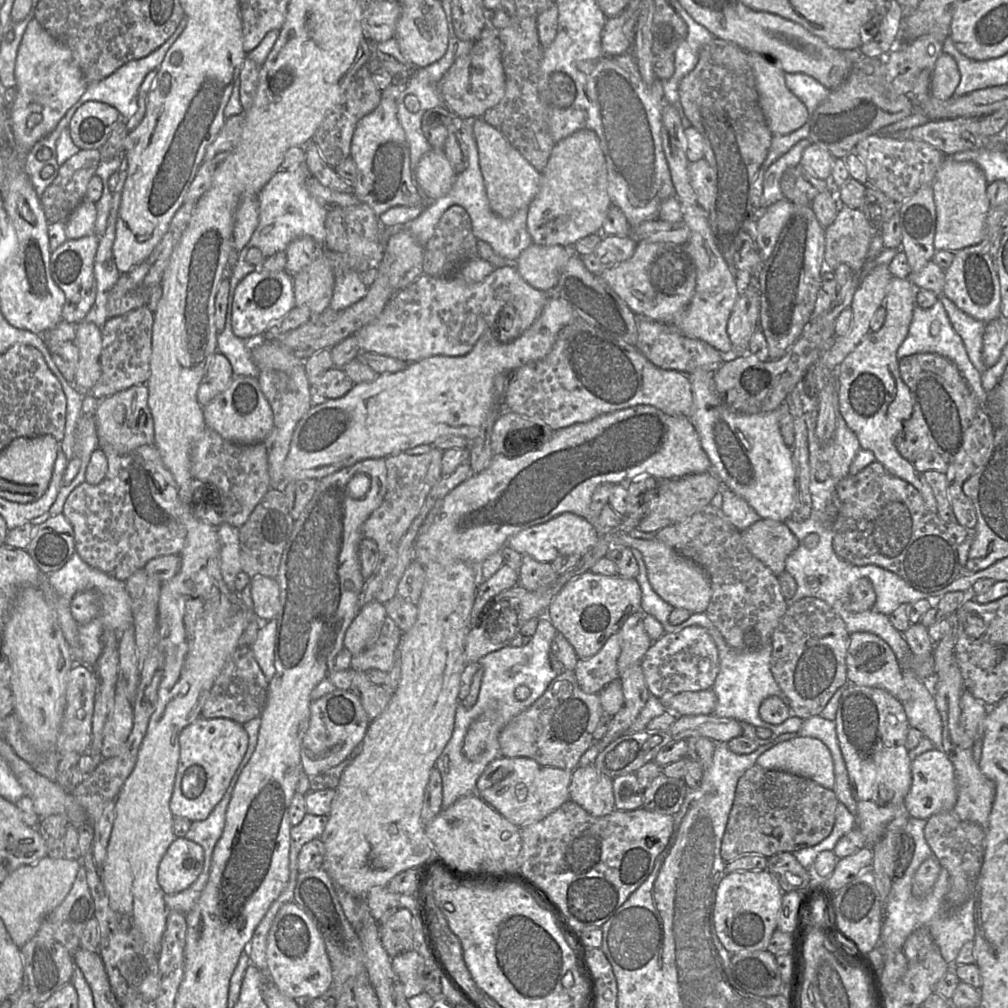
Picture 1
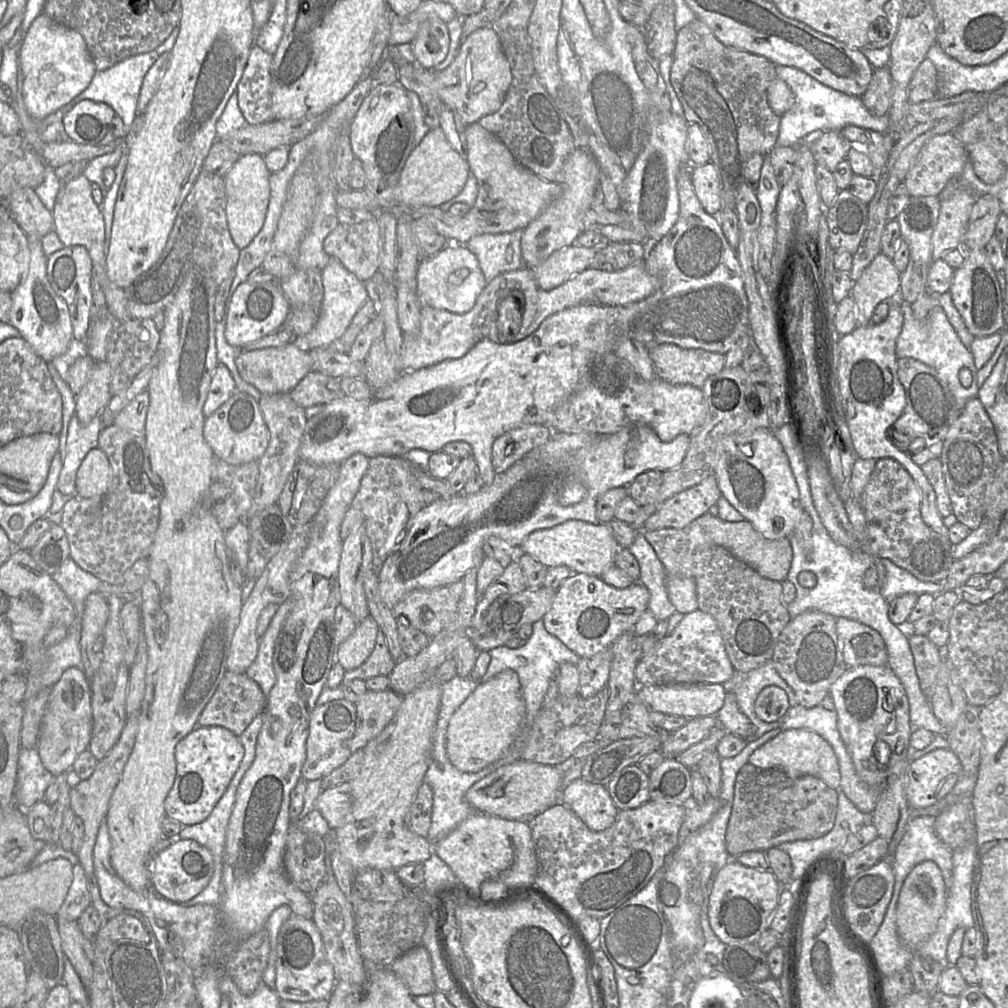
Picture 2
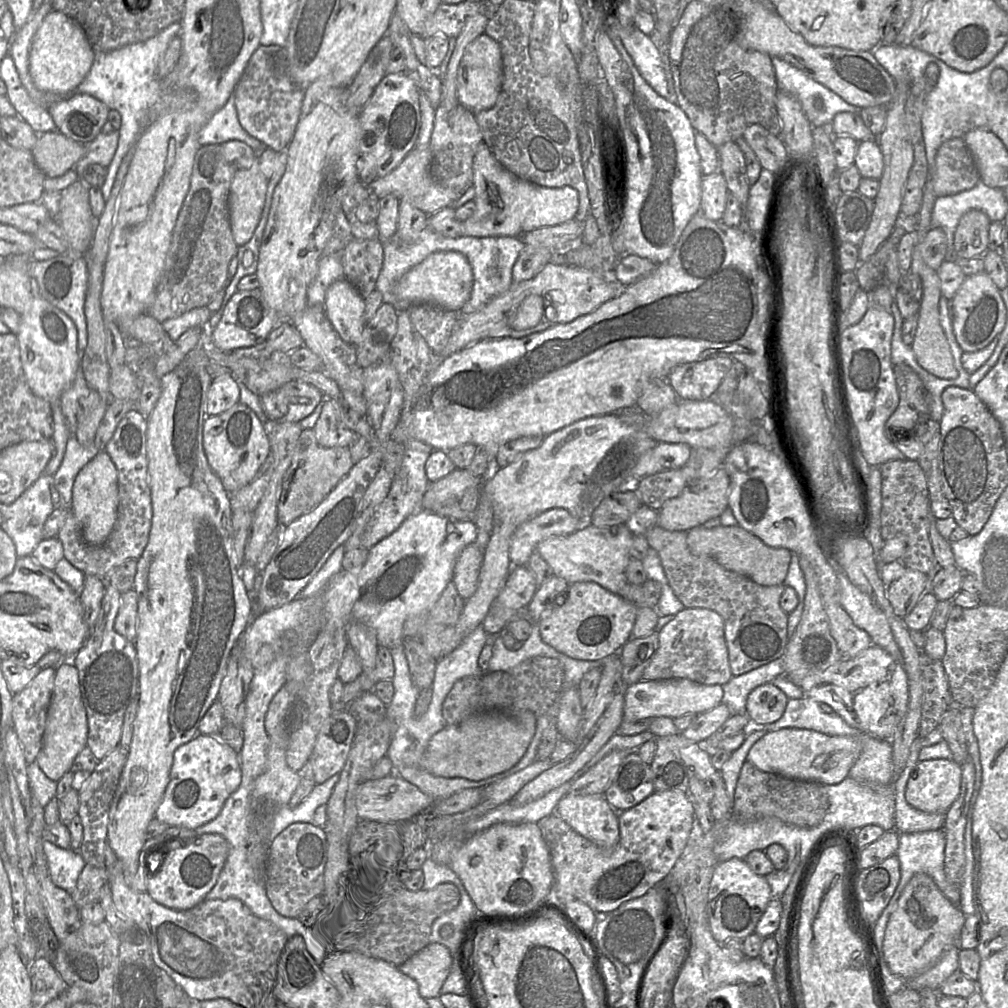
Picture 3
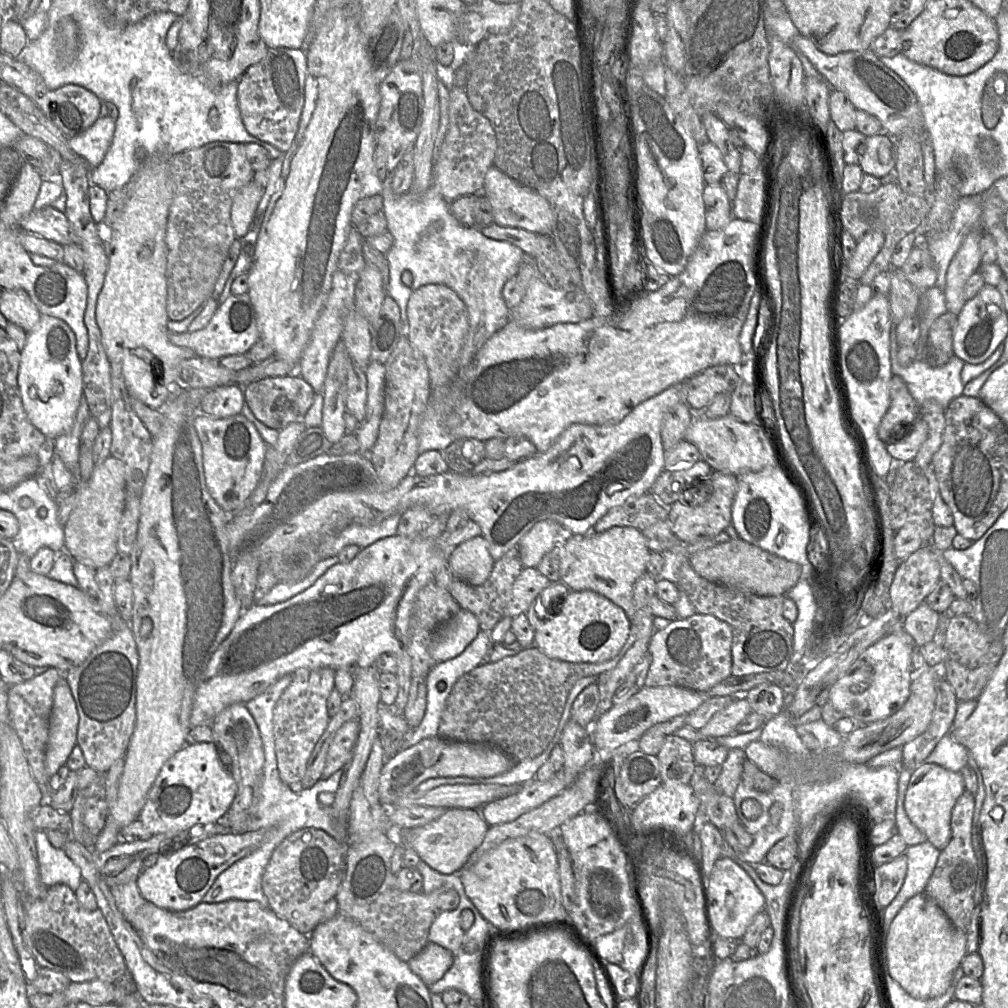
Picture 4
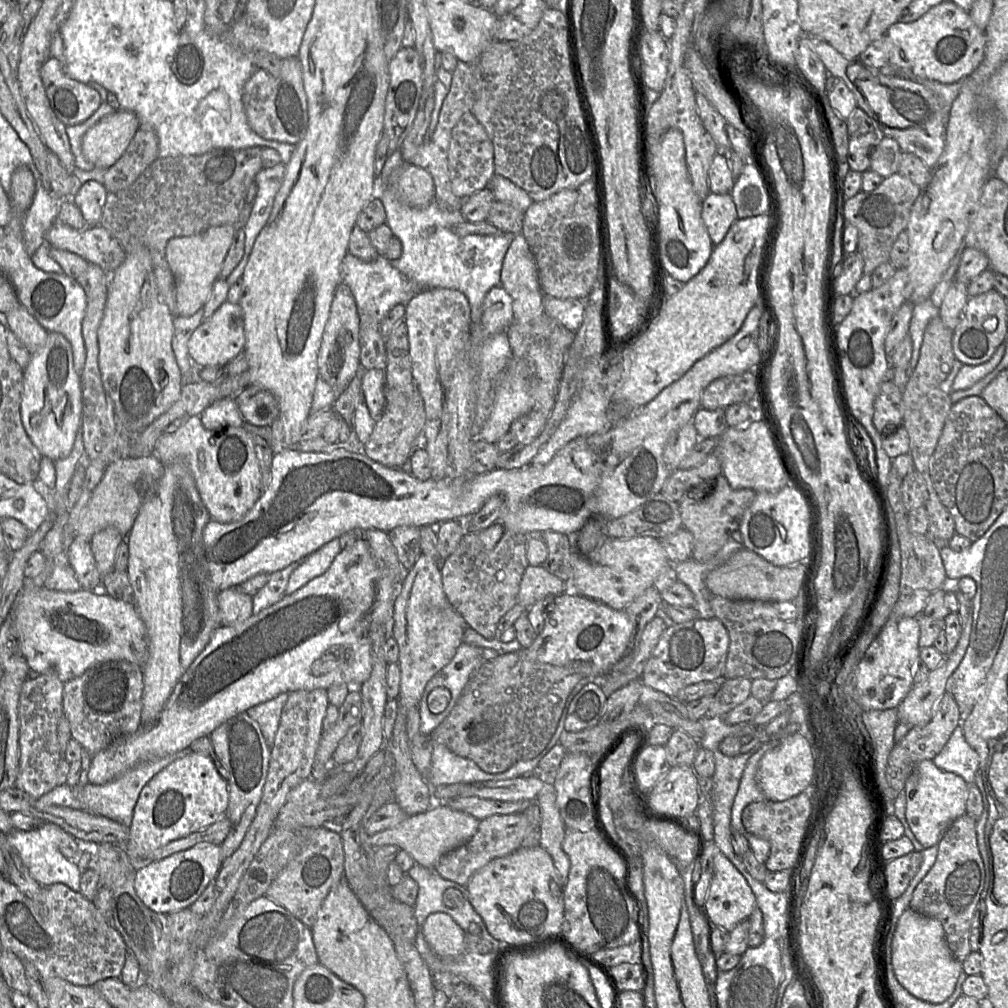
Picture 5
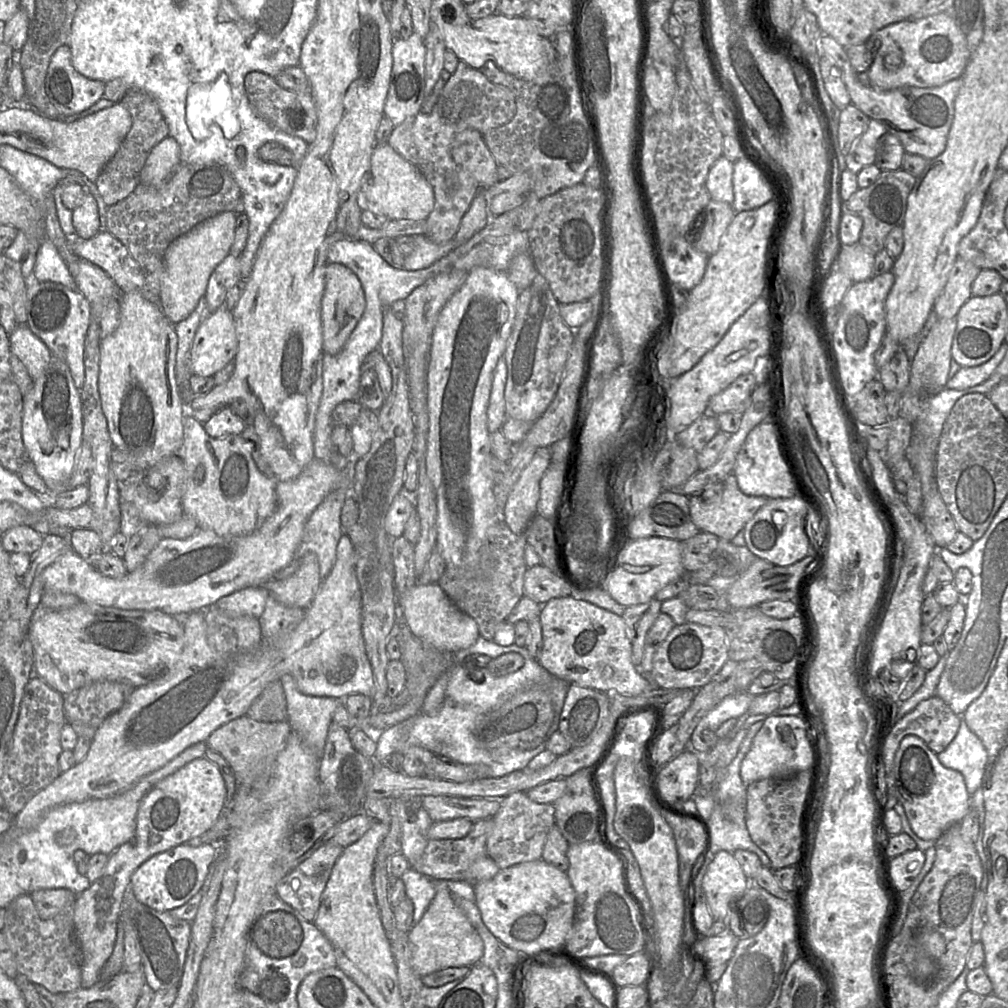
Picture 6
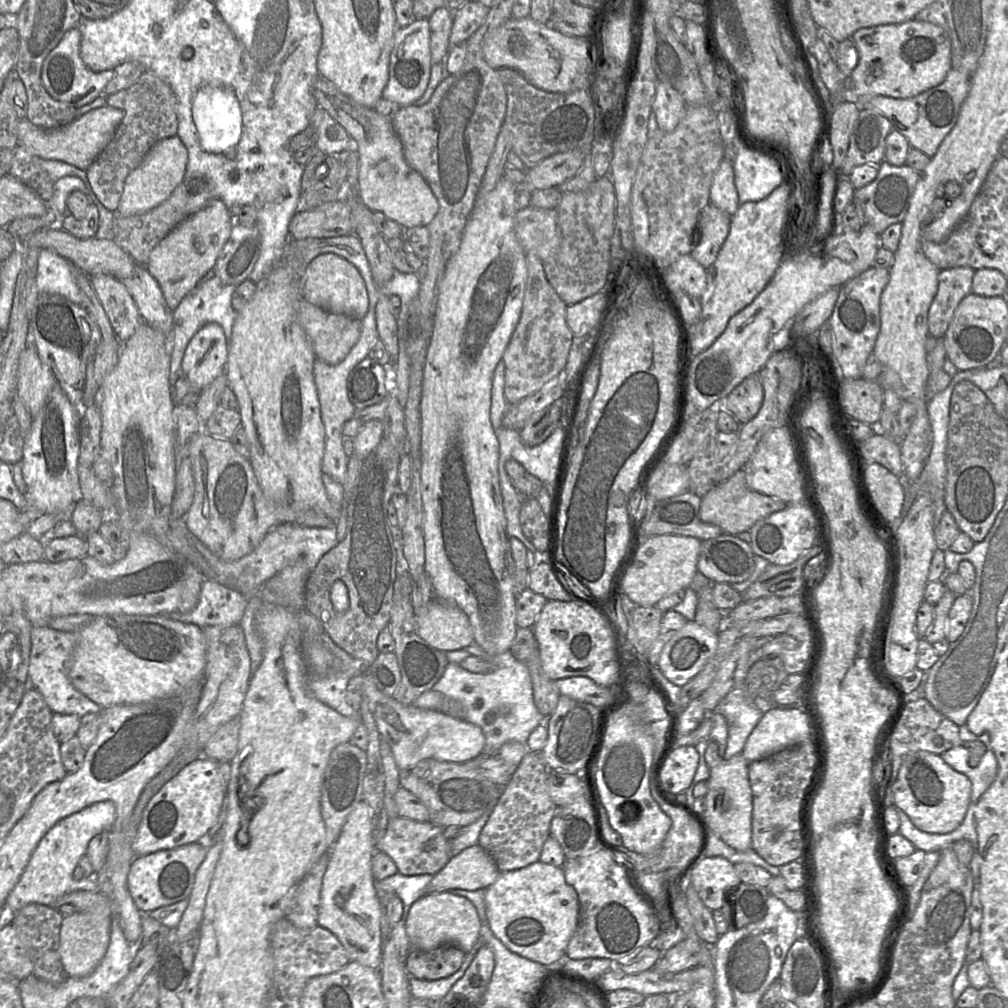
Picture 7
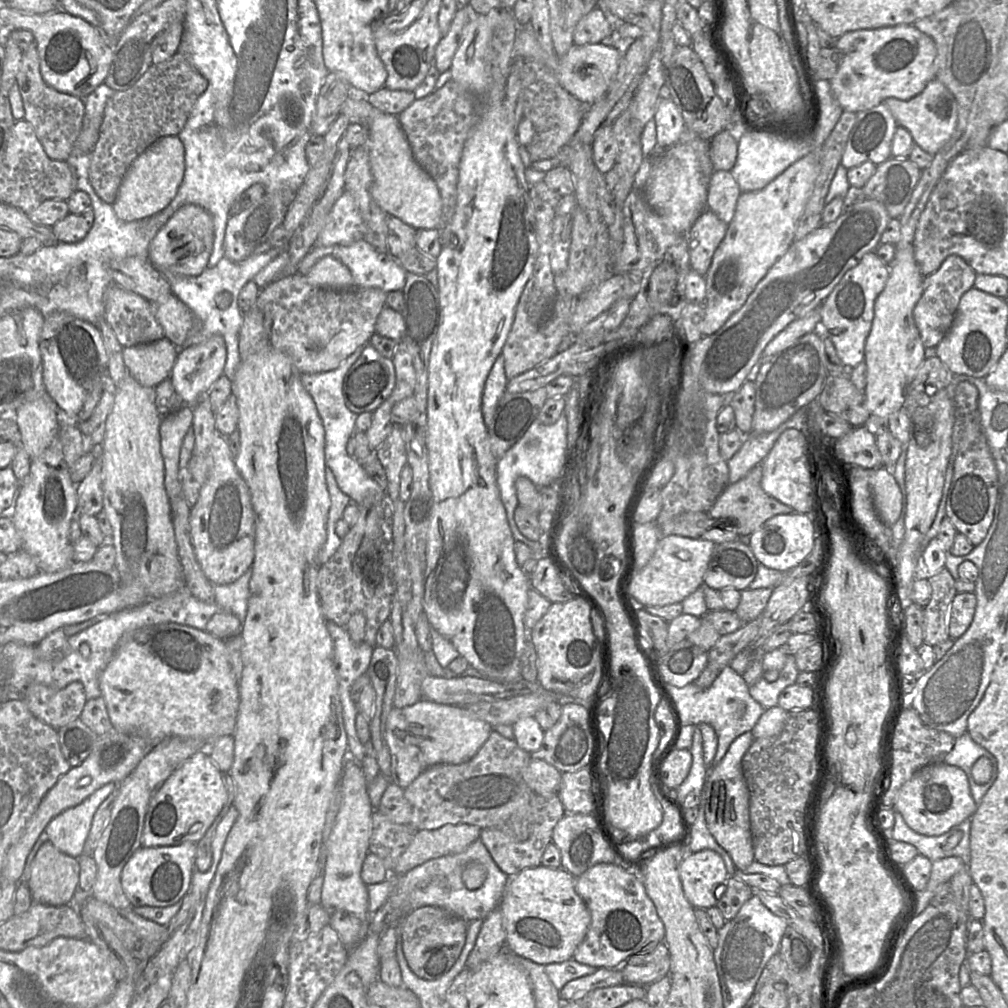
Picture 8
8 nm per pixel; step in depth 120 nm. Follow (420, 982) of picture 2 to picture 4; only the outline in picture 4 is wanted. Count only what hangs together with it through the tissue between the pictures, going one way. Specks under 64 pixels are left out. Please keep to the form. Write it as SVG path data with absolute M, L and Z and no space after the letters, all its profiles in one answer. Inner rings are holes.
M429 942L408 962L408 966L429 987L445 975L453 959L450 950Z

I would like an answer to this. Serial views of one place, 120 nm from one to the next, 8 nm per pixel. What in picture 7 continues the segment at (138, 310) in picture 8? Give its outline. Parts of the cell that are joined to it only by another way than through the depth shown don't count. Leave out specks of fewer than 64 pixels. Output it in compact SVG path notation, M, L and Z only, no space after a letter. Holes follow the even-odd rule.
M89 276L116 337L121 343L127 341L143 323L134 299L125 285L114 277Z

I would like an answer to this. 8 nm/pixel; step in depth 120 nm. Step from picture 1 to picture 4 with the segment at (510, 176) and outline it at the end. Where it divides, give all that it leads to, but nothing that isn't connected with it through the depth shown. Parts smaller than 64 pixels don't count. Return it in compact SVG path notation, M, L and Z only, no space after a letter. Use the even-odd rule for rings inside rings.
M492 165L484 178L485 196L493 209L494 223L500 226L517 227L537 234L551 233L557 217L548 200L535 190L519 183L496 166Z

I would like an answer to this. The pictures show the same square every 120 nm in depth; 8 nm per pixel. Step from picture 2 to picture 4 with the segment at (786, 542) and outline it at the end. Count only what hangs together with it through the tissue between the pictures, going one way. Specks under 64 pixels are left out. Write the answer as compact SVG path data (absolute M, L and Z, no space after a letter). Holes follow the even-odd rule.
M741 538L692 553L689 561L703 578L759 596L786 595L802 574L802 567L798 563L767 552Z

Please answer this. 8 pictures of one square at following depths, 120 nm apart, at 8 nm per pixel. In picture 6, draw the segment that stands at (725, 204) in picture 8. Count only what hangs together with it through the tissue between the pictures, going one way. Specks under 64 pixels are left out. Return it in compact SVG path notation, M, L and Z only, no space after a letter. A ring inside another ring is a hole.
M724 155L712 165L706 179L706 187L711 199L732 205L734 201L733 172L734 162Z

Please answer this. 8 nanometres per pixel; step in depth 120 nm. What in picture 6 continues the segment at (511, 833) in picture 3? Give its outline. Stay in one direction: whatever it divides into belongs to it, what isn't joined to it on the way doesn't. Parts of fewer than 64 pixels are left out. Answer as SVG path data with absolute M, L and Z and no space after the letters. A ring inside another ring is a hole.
M540 858L500 869L491 879L472 884L483 923L509 948L530 954L566 944L575 911L575 891L566 872Z

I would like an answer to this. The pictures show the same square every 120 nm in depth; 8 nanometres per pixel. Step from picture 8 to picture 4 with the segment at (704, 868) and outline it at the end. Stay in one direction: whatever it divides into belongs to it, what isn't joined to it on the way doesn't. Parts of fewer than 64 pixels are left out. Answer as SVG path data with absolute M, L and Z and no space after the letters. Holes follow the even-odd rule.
M721 857L706 877L711 929L716 936L741 940L753 918L765 907L765 898L751 877L732 859Z

